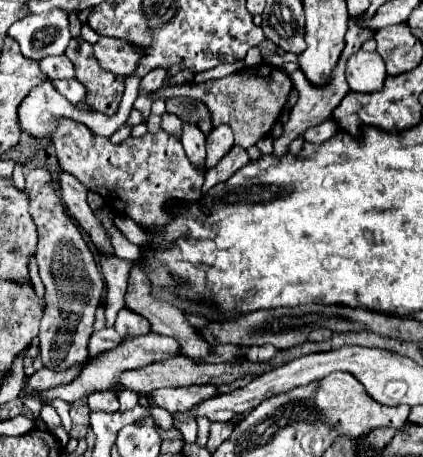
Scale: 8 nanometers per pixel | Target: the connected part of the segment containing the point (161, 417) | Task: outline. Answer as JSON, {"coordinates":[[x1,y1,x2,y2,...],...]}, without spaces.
{"coordinates":[[148,399,148,402,150,403,151,407,152,407,152,412,153,412,153,417,156,421,156,423,158,423,158,426,162,429,162,430,169,430,170,428,173,427,172,424,172,416,171,414,166,411,165,409,158,407,154,401,152,401,152,399]]}

